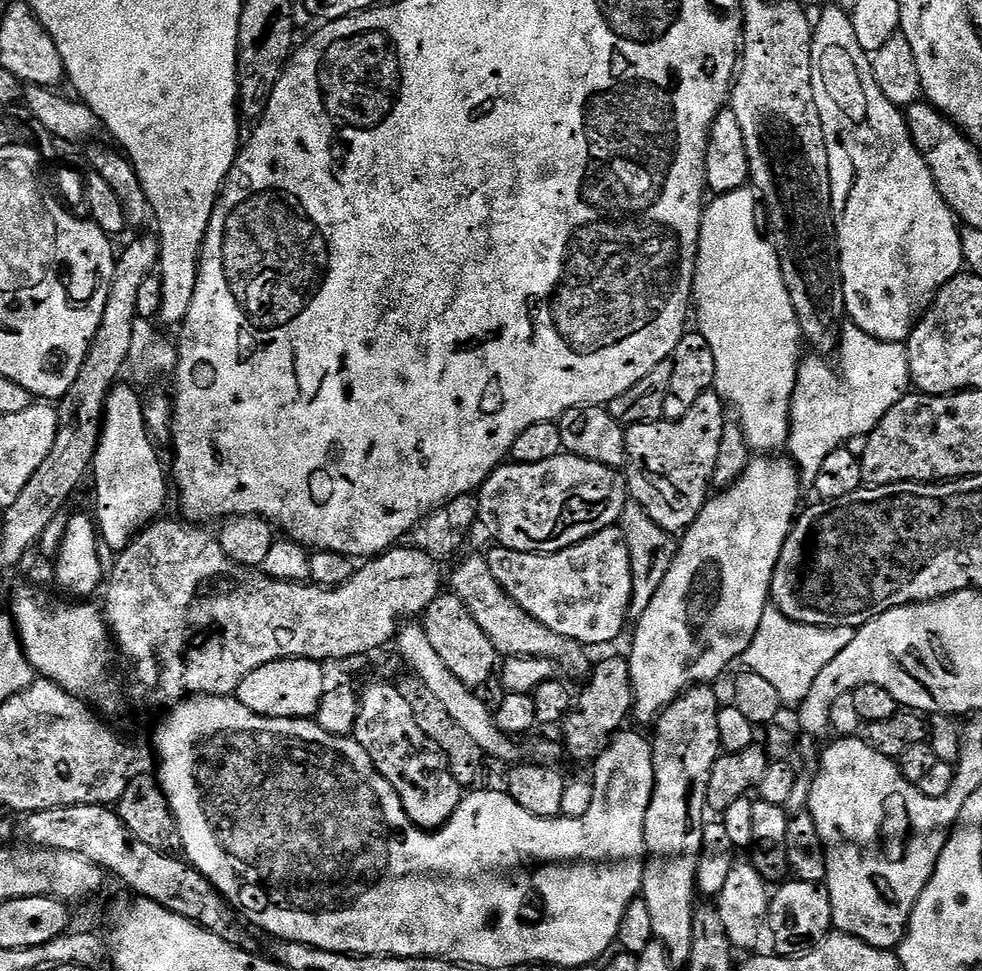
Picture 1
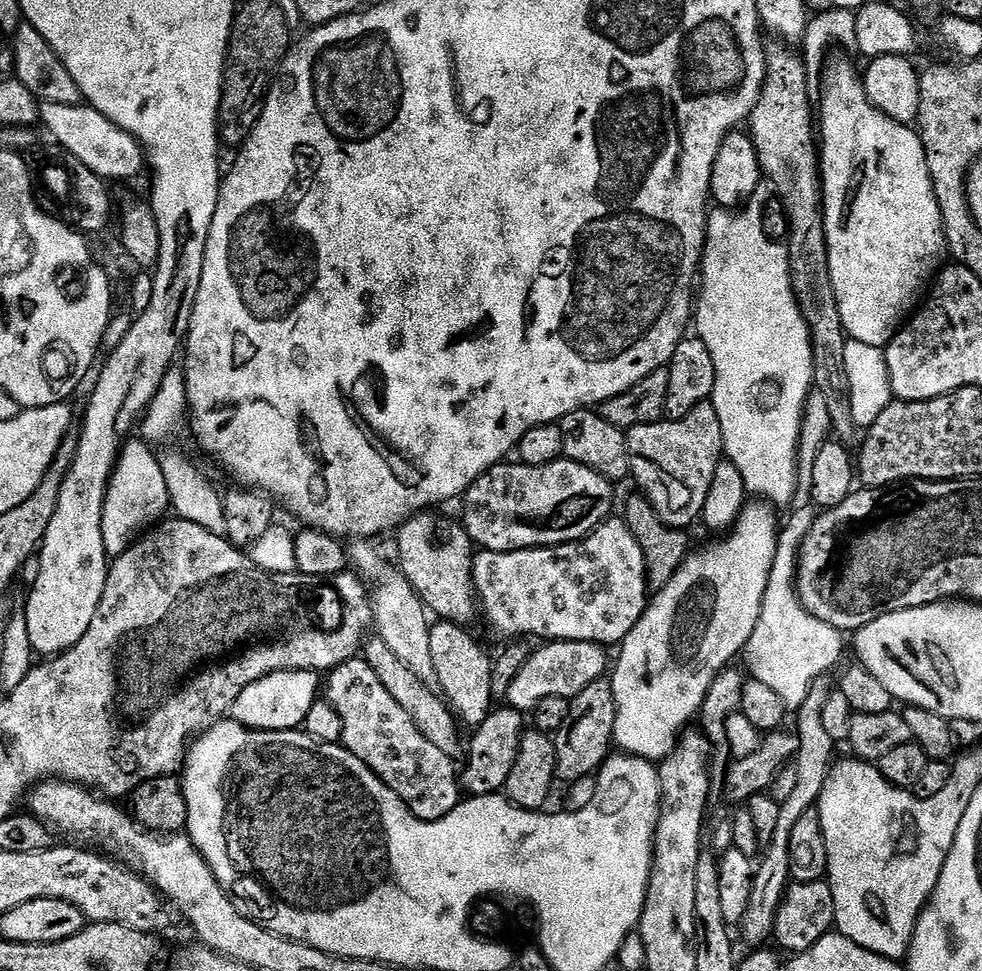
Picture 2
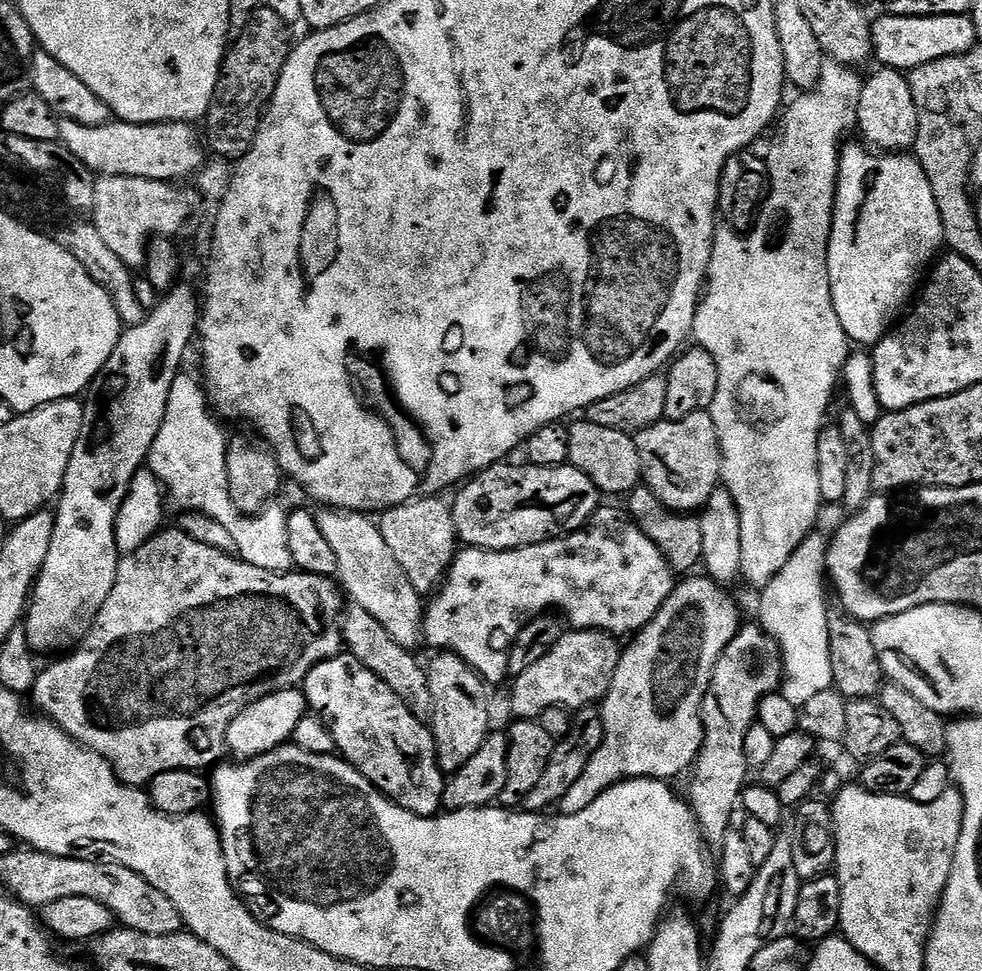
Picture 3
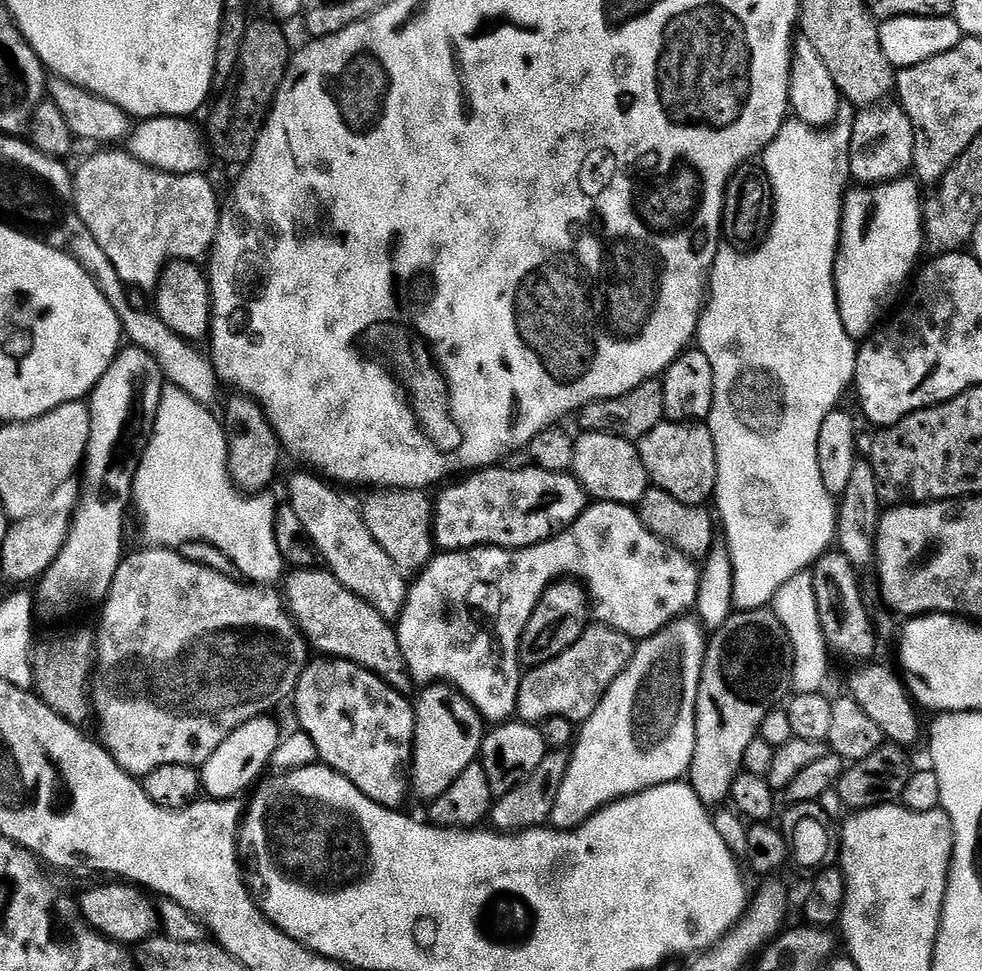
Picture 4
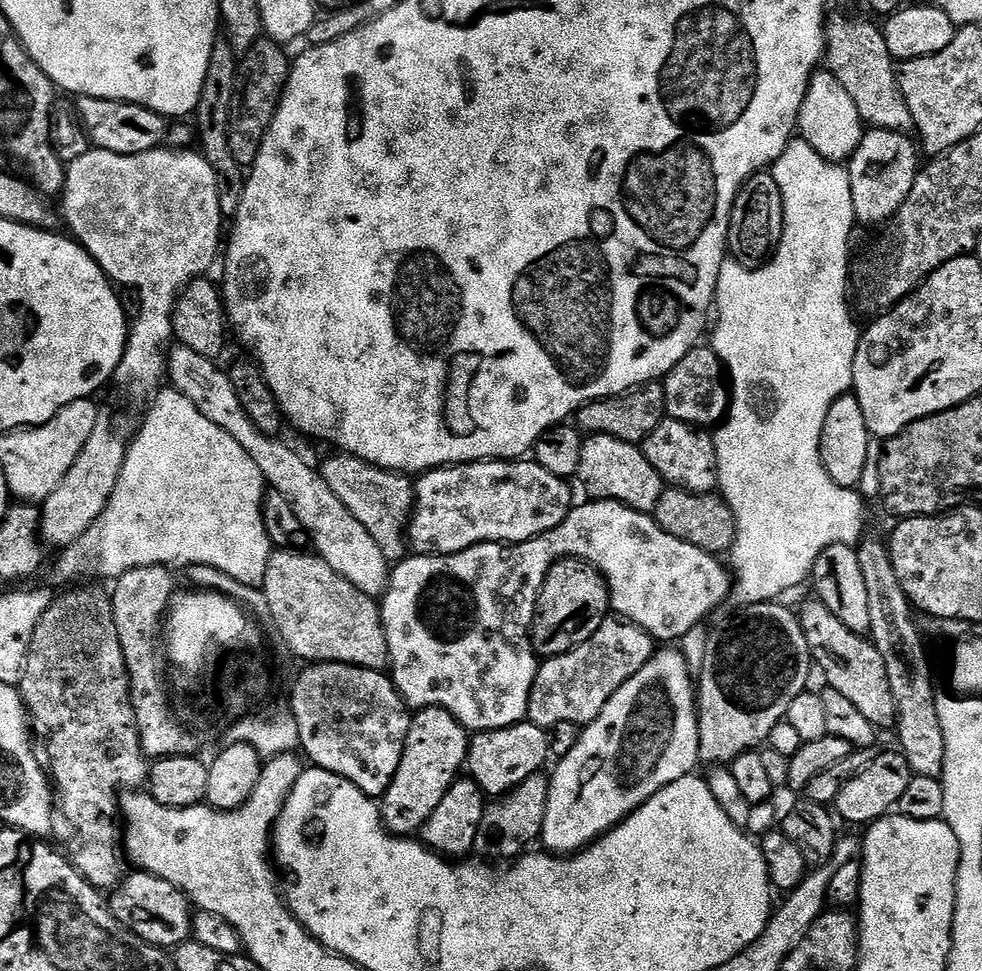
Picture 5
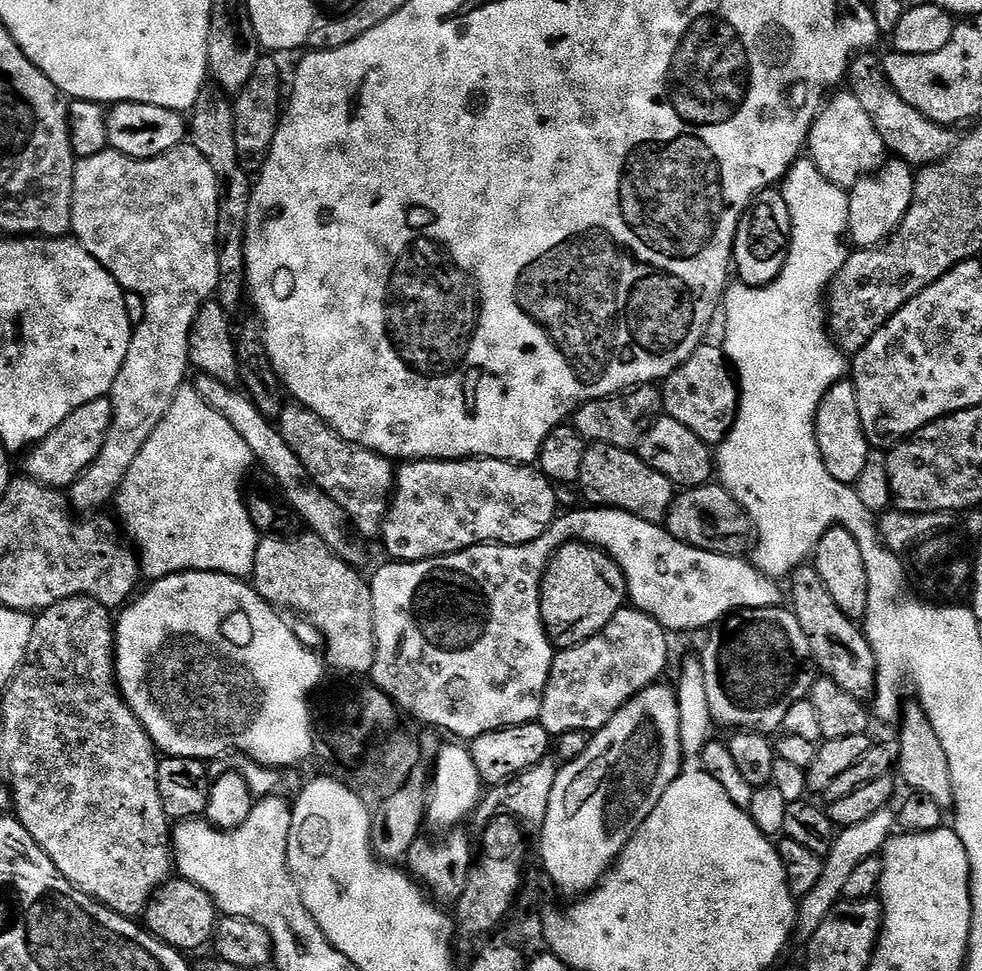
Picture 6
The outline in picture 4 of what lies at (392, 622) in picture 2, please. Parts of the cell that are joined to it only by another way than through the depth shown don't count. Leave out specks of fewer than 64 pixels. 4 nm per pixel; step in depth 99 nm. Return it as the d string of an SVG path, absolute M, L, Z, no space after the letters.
M300 471L304 472L288 480L288 492L292 495L290 507L294 514L298 514L302 526L306 526L323 563L324 560L328 563L325 564L327 571L336 576L342 586L370 602L384 617L399 619L410 587L403 571L386 554L386 550L379 546L365 524L363 513L340 493L343 491L339 487L311 471Z

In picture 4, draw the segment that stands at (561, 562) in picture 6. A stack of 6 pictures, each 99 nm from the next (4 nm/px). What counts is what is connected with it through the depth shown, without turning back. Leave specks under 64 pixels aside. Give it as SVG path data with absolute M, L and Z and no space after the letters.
M565 578L551 584L542 594L538 606L534 606L534 614L530 614L520 649L521 665L525 669L537 668L558 658L562 650L570 650L570 646L574 646L574 642L582 638L593 616L593 602L587 588L580 581Z

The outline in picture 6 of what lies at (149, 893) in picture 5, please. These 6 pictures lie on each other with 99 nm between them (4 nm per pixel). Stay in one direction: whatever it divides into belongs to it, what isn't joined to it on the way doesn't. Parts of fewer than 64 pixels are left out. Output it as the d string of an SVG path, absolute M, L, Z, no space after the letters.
M169 878L152 893L148 907L142 913L142 924L153 936L163 944L169 944L177 952L191 954L196 952L204 943L211 941L216 935L218 909L216 904L202 890L202 886L194 886L194 882L183 878Z

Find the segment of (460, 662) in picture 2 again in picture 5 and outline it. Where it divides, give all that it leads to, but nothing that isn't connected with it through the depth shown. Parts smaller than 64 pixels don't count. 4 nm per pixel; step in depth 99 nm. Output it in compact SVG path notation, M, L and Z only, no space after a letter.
M421 708L413 715L400 769L379 801L380 817L393 836L408 838L419 833L426 818L438 810L438 802L446 798L446 790L458 778L456 771L465 767L469 739L468 729L444 708Z

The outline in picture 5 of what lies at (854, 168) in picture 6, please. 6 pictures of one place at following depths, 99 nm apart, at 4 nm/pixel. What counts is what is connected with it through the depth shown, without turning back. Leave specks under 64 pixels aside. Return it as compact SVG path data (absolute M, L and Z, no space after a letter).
M817 70L808 79L806 98L800 107L800 119L798 121L799 135L822 158L837 162L847 162L852 159L858 142L864 137L866 125L858 114L858 106L846 94L846 89L834 74L827 70Z

